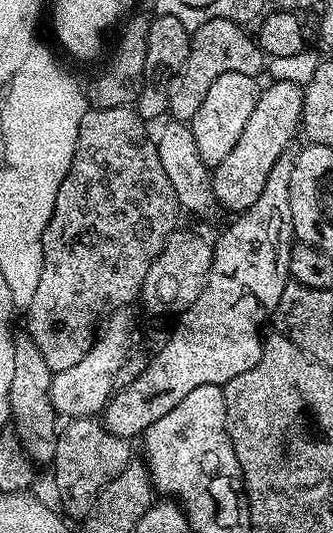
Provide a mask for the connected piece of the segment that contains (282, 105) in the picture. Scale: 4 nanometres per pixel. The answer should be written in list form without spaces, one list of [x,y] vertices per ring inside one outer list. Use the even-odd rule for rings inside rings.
[[[275,82],[272,86],[264,85],[259,91],[257,104],[253,108],[253,113],[250,114],[236,146],[229,151],[229,156],[225,156],[225,160],[218,162],[210,171],[212,194],[216,203],[227,210],[235,210],[234,212],[242,212],[250,208],[257,201],[257,196],[261,196],[262,190],[265,189],[265,180],[269,180],[269,172],[273,168],[273,164],[277,164],[277,160],[282,154],[288,153],[287,145],[294,140],[295,133],[297,135],[300,133],[302,121],[303,86],[300,83]]]

